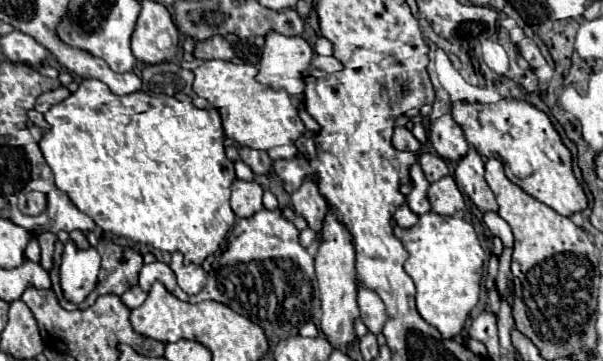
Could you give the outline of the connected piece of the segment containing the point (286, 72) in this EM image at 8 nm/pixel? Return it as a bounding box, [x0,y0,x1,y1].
[257,32,313,100]

